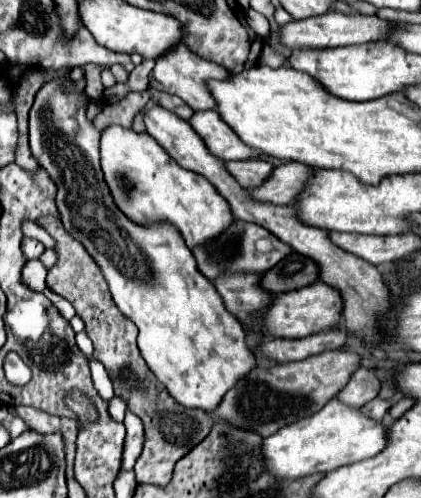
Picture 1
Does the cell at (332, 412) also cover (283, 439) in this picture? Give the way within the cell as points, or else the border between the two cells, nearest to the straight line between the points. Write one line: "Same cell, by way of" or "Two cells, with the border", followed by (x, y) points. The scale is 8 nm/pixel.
Same cell, by way of (311, 433)

